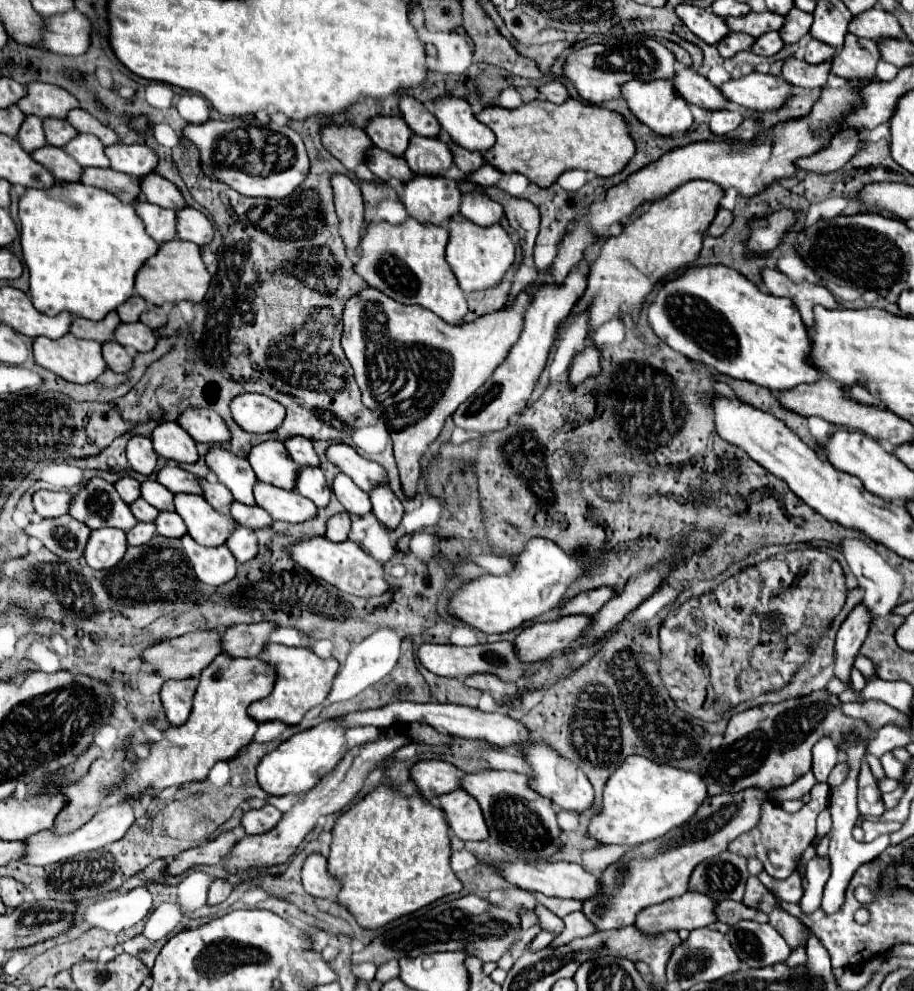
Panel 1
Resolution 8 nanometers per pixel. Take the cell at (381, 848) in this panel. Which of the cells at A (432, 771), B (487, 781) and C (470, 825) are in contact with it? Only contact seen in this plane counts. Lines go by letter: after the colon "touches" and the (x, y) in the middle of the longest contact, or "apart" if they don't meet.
A: touches (421, 794)
B: apart
C: touches (445, 820)

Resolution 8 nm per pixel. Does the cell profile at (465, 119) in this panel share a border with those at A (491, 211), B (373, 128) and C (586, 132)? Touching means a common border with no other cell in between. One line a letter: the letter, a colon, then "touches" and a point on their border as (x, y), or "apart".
A: apart
B: apart
C: touches (490, 130)

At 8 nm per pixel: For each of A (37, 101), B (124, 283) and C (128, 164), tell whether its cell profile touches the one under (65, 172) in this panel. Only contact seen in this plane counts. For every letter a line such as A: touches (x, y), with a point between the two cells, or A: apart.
A: apart
B: touches (67, 182)
C: apart

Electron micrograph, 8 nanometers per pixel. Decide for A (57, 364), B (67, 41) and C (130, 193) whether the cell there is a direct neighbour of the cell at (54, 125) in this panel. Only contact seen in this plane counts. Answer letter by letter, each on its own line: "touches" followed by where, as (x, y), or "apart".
A: apart
B: apart
C: apart

